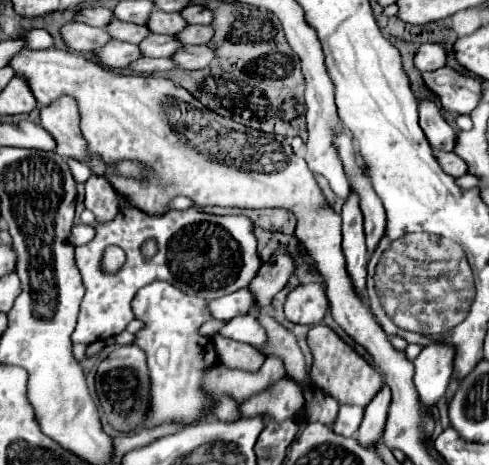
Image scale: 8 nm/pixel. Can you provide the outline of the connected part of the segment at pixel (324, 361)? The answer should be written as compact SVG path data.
M325 324L313 326L309 330L307 342L313 354L311 386L321 388L325 394L333 396L339 404L357 404L365 408L381 388L383 376L363 356L359 356L347 342L343 342L333 328Z

